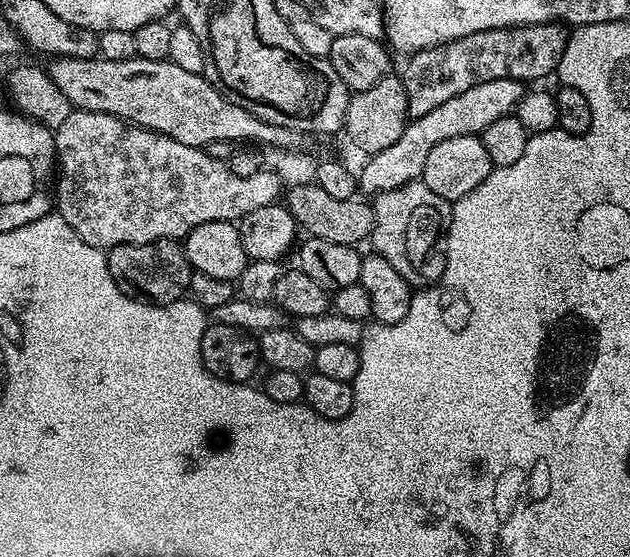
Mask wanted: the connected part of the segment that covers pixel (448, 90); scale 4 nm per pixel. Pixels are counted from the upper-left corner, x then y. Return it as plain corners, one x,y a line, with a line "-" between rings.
551,22
549,24
519,24
516,28
493,28
483,32
473,32
464,38
456,38
447,44
441,44
435,48
425,48
413,53
406,64
406,69
400,72
400,79
404,86
406,95
406,114
413,118
427,114
436,106
441,105
448,98
461,94
472,86
480,86
480,82
492,82
500,78
509,80
538,80
555,71
558,59
566,45
567,29
561,23

